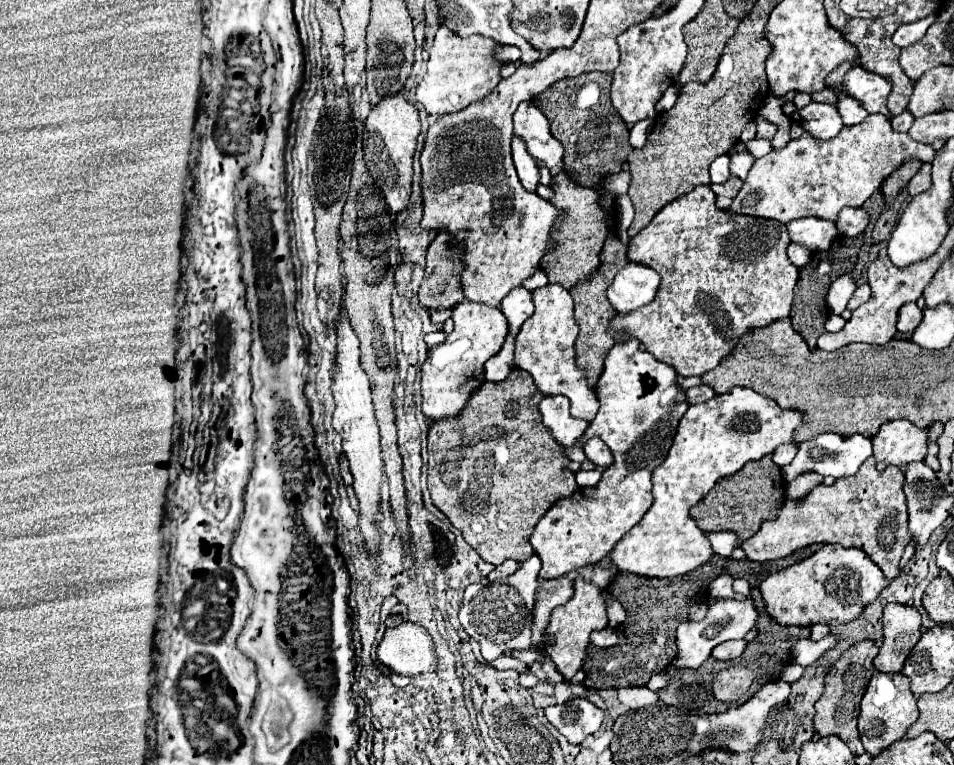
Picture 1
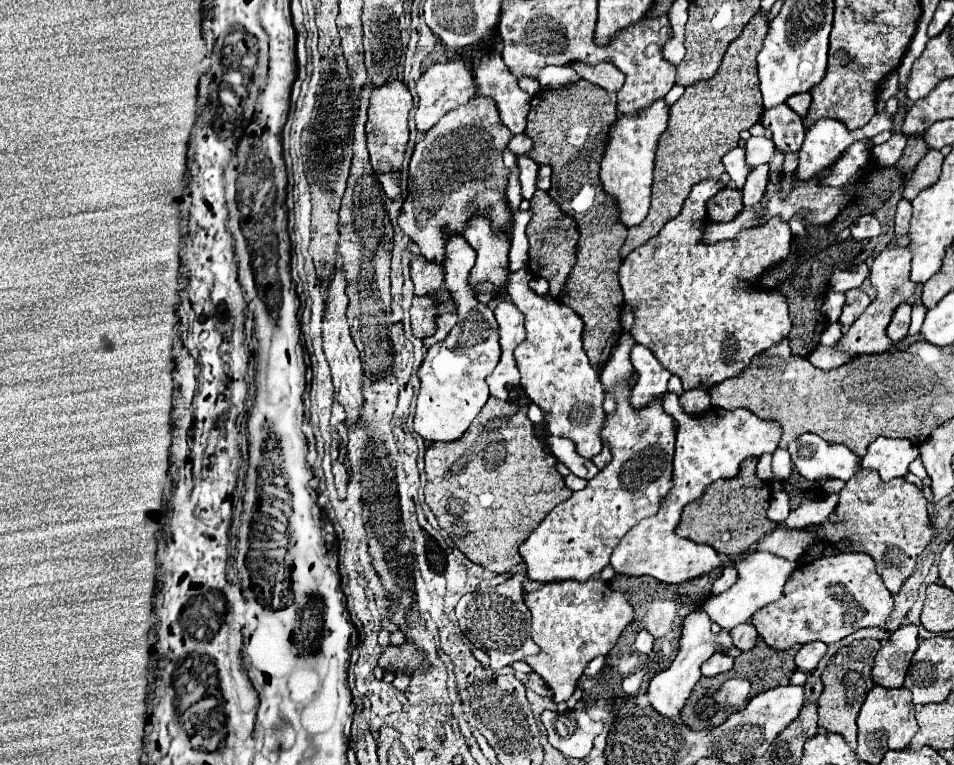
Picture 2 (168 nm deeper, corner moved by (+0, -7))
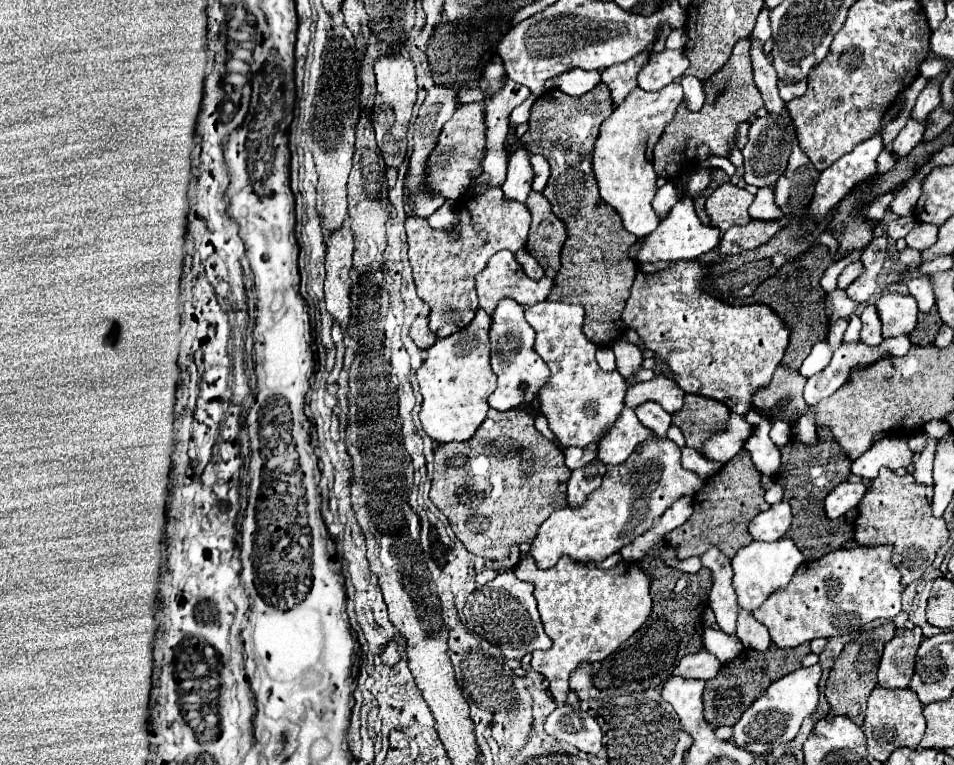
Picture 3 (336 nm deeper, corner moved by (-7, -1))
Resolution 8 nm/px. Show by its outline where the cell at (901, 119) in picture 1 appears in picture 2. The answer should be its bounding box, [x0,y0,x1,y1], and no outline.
[873,133,907,167]

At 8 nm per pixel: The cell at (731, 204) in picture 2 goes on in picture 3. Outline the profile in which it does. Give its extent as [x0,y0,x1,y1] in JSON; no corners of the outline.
[706,183,754,233]

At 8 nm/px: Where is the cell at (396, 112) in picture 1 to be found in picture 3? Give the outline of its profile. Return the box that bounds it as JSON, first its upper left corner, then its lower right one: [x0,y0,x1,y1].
[372,55,416,169]

